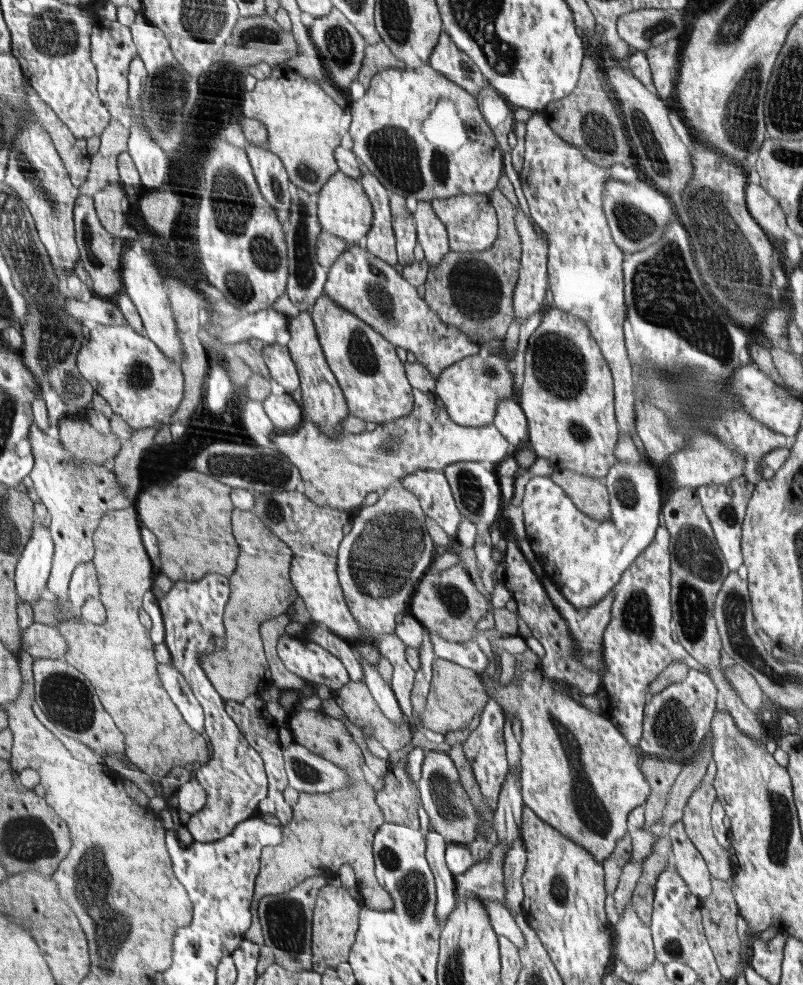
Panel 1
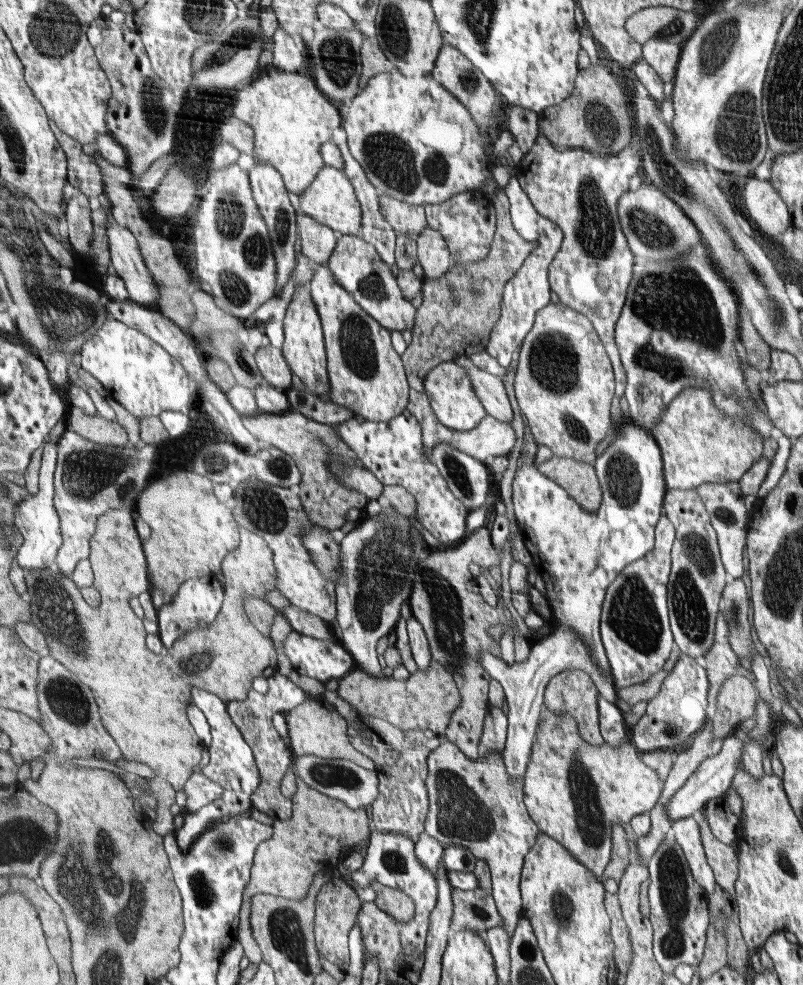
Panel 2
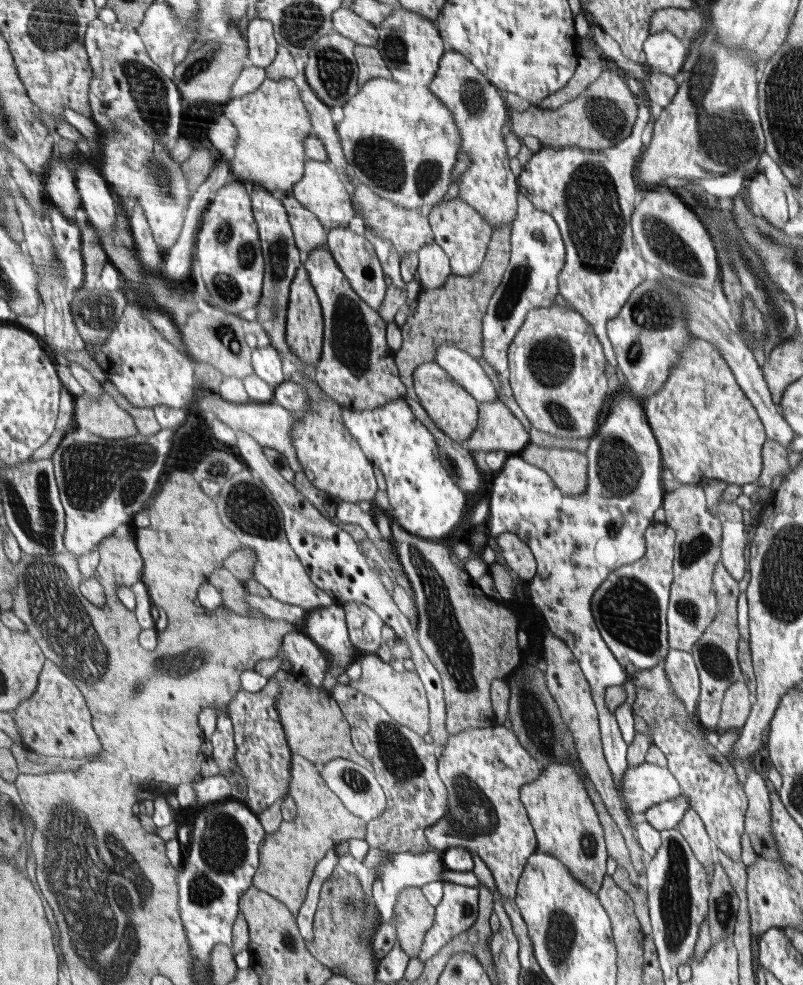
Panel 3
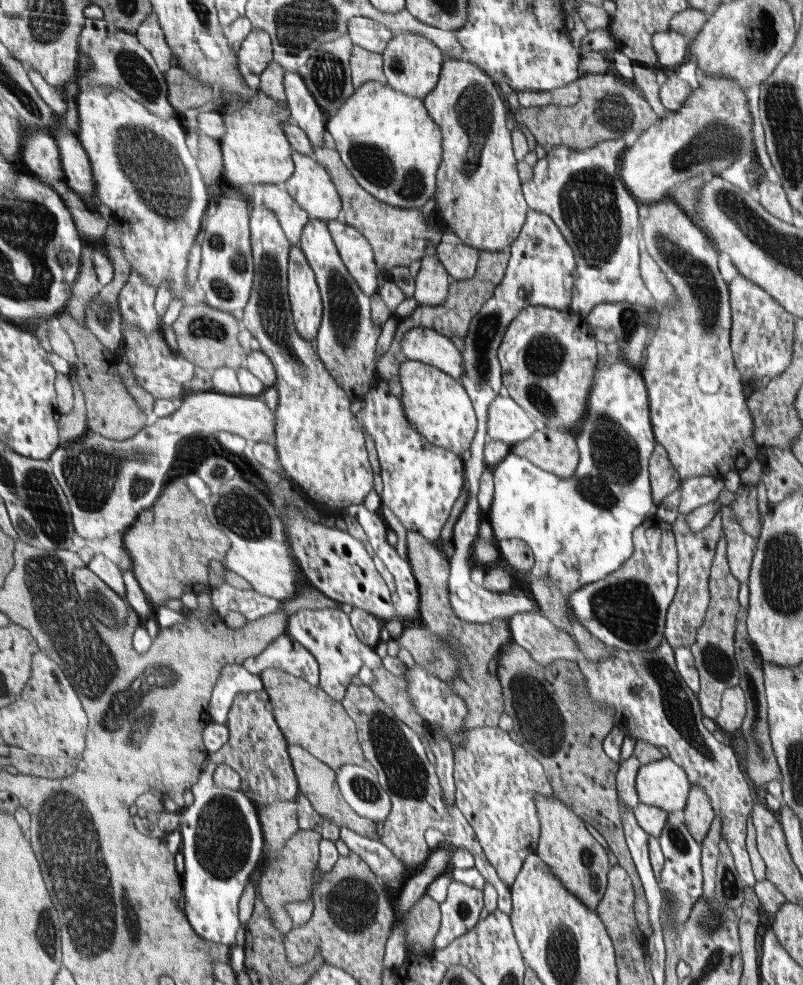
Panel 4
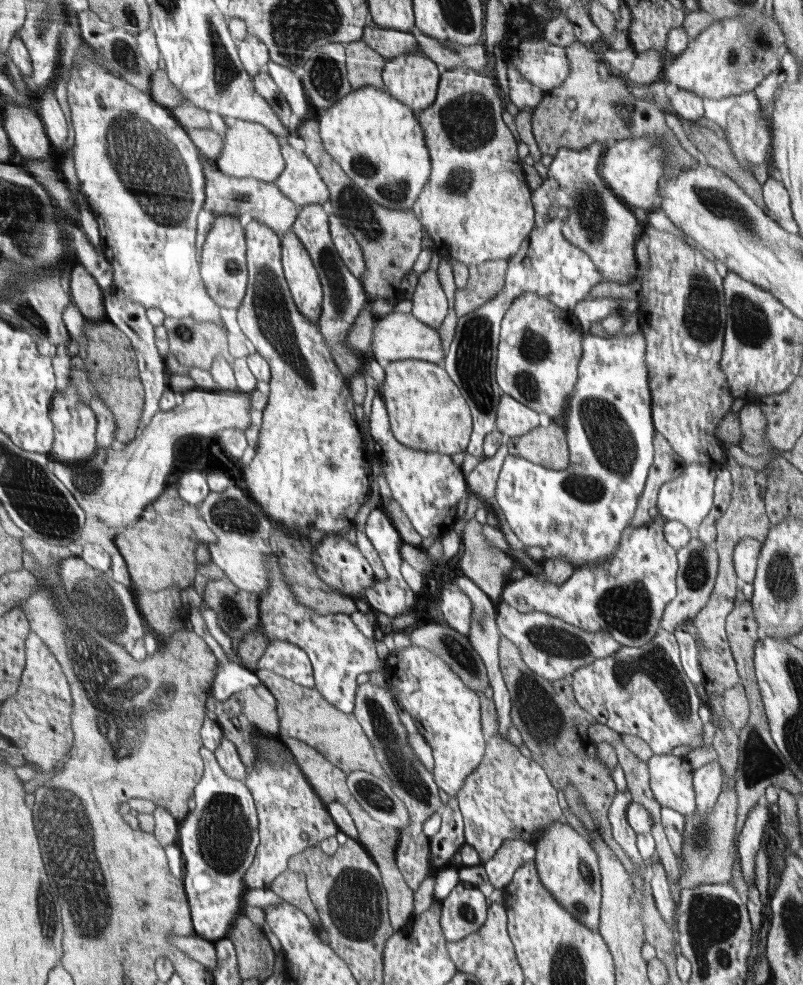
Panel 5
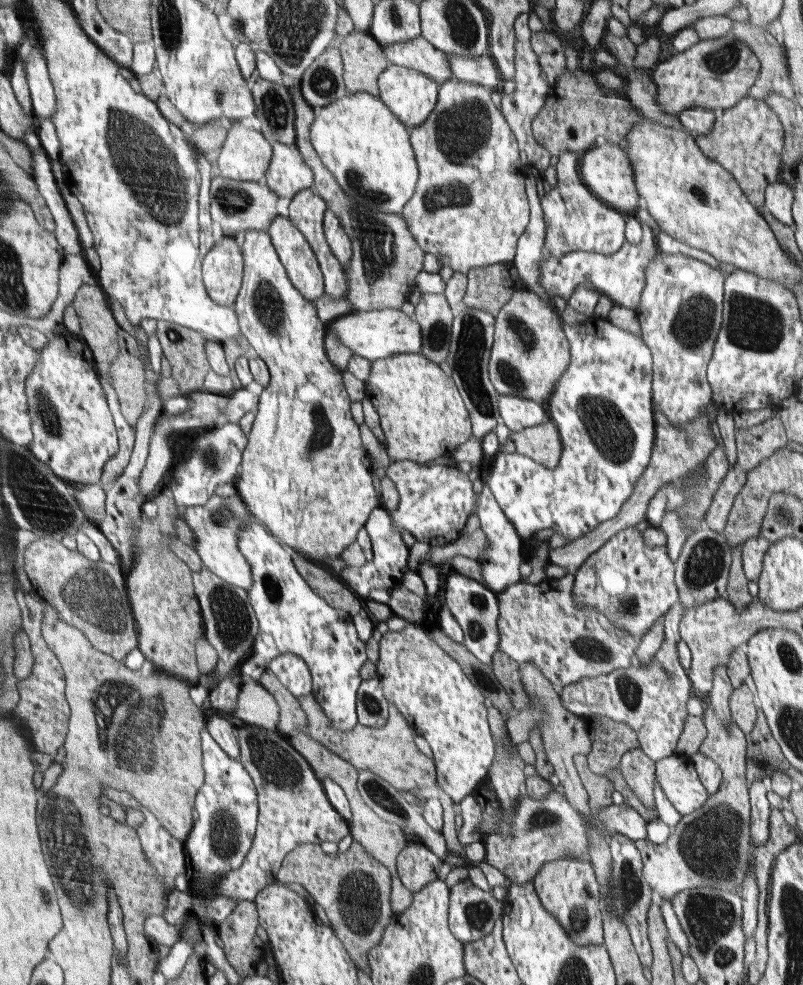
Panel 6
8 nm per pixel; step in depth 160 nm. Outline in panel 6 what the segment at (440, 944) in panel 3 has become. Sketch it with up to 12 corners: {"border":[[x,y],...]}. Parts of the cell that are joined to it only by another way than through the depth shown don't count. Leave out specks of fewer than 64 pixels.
{"border":[[469,879],[449,892],[449,926],[464,944],[493,931],[506,902]]}

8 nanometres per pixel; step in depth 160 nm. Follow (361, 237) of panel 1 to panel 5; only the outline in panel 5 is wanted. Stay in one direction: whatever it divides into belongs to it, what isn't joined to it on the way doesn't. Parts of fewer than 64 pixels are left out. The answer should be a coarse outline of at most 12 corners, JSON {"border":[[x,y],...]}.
{"border":[[281,148],[275,183],[300,208],[328,207],[329,187],[305,152]]}

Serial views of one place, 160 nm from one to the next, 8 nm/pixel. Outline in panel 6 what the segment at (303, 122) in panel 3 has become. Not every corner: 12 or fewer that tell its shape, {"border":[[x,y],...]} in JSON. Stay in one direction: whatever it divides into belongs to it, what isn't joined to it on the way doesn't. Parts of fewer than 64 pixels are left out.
{"border":[[233,121],[217,152],[221,177],[263,182],[273,146]]}

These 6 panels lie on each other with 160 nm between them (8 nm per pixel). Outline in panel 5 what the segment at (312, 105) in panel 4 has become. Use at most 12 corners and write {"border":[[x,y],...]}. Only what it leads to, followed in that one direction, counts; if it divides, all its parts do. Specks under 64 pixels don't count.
{"border":[[272,60],[266,69],[299,122],[316,116],[295,71]]}

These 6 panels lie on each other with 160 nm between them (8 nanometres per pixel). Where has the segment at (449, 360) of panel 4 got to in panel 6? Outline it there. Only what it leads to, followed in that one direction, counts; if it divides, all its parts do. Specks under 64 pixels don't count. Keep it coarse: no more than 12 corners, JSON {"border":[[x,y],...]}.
{"border":[[351,310],[327,333],[375,361],[420,353],[421,326],[401,310]]}

